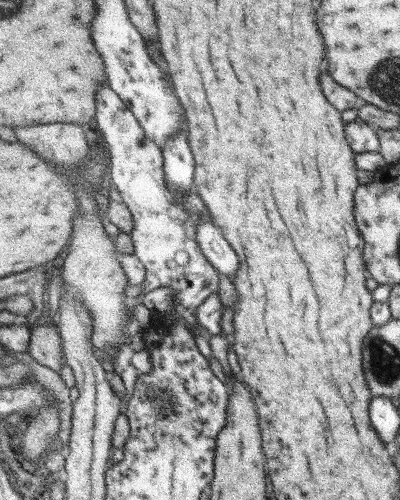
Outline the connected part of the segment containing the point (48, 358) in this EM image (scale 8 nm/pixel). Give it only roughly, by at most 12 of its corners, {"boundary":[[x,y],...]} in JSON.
{"boundary":[[55,322],[32,330],[30,356],[55,372],[63,341]]}

